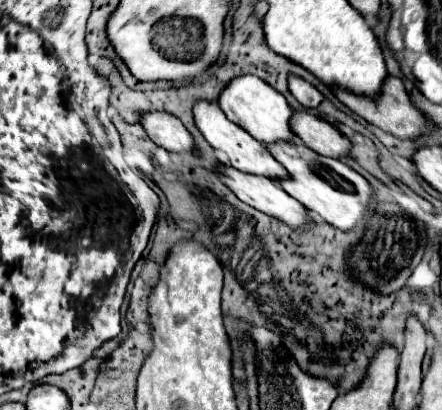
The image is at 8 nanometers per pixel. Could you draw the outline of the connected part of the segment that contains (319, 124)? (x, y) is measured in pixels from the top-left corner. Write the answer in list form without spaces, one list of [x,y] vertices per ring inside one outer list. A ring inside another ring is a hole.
[[[294,113],[290,119],[292,133],[316,153],[340,159],[350,153],[350,141],[328,121],[312,113]]]

